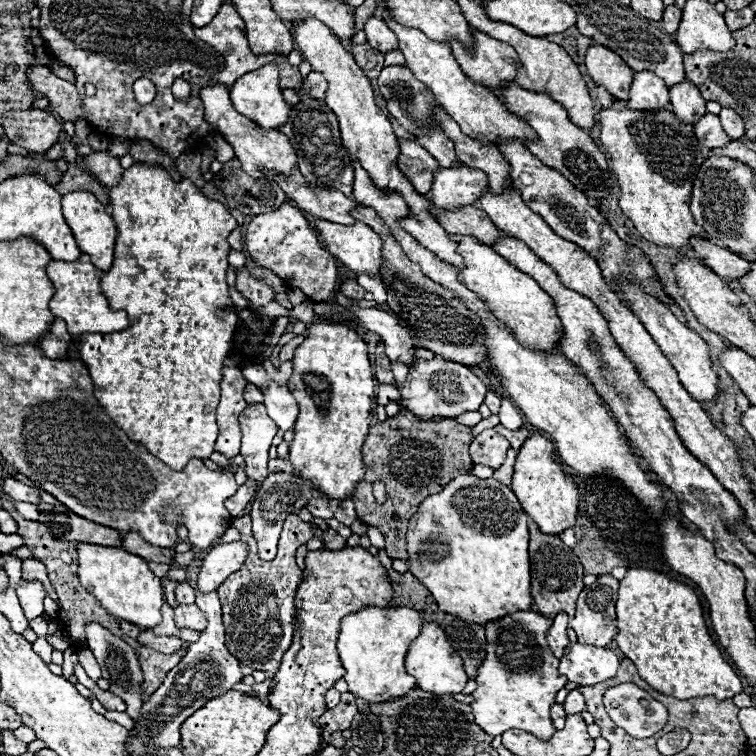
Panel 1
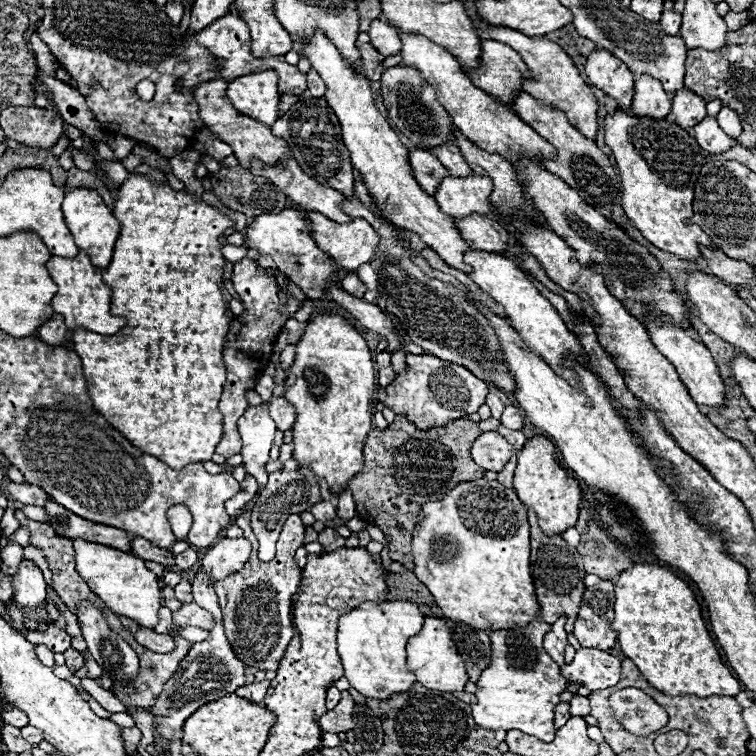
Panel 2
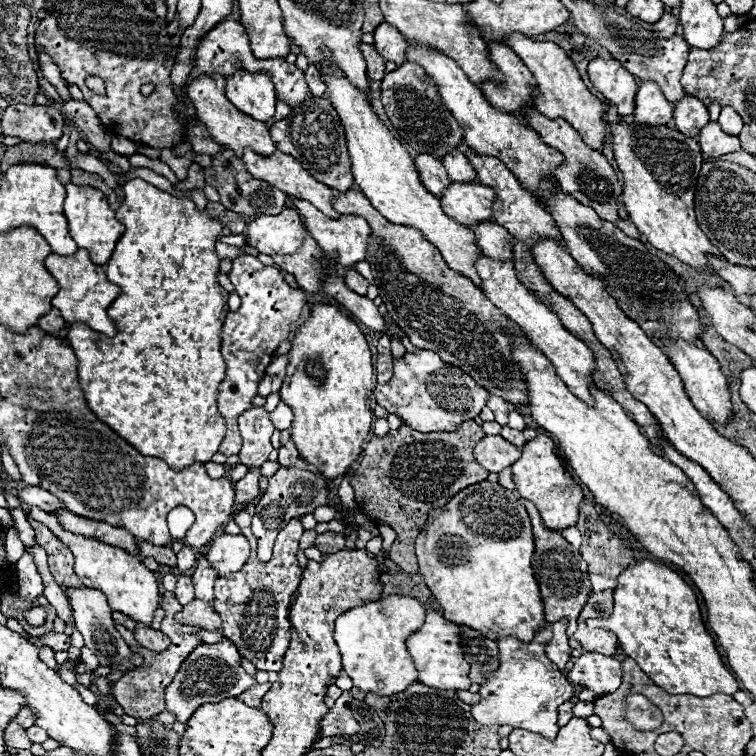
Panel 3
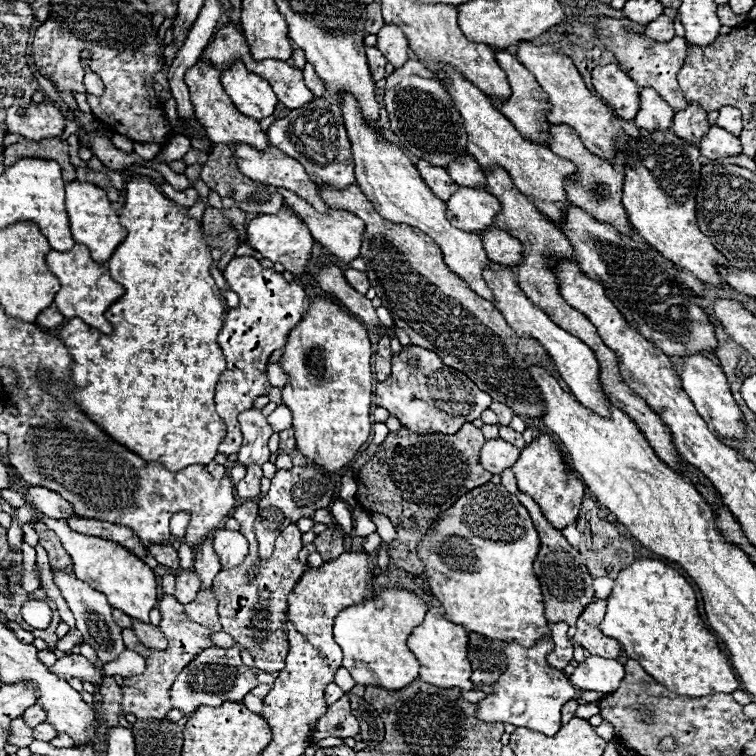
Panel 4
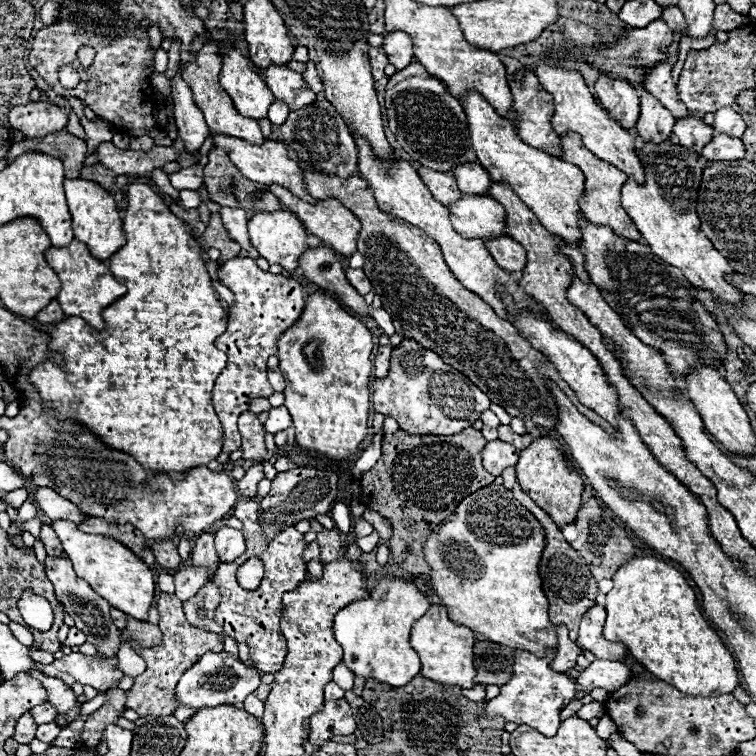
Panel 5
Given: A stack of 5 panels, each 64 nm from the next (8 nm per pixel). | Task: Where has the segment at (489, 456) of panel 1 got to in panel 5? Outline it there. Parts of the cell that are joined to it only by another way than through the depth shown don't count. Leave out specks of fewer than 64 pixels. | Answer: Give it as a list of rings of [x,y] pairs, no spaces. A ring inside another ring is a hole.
[[[492,440],[486,444],[486,450],[482,454],[482,460],[484,460],[484,468],[494,474],[494,476],[500,476],[506,468],[510,466],[516,466],[518,462],[518,450],[514,450],[514,446],[502,442],[502,440]]]

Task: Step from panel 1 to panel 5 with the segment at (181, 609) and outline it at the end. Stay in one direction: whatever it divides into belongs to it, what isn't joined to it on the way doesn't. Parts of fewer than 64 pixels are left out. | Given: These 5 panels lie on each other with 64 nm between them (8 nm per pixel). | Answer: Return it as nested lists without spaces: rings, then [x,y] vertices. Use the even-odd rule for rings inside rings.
[[[210,580],[206,586],[202,586],[202,590],[198,590],[198,594],[194,598],[184,602],[186,620],[196,628],[220,634],[222,628],[214,620],[214,610],[218,608],[218,604],[220,604],[220,590]]]

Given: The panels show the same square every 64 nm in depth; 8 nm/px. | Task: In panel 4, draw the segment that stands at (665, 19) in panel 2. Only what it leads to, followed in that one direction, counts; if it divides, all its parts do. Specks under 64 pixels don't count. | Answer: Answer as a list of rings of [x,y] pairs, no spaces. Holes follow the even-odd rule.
[[[662,14],[654,22],[650,22],[642,34],[654,42],[668,42],[670,38],[674,38],[674,24]]]

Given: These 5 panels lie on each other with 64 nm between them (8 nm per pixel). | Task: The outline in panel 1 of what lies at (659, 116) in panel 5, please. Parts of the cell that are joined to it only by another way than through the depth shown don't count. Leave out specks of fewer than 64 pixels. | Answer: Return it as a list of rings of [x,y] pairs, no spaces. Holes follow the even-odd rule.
[[[648,70],[634,74],[628,100],[628,106],[632,110],[666,110],[668,102],[670,96],[662,78],[650,74]]]

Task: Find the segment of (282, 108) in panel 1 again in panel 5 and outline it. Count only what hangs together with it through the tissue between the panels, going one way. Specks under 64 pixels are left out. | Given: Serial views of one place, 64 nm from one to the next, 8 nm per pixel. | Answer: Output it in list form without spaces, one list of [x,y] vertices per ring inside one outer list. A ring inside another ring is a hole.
[[[228,48],[224,52],[220,84],[240,114],[256,120],[268,116],[268,106],[274,102],[274,96],[266,82],[252,70],[242,48]]]

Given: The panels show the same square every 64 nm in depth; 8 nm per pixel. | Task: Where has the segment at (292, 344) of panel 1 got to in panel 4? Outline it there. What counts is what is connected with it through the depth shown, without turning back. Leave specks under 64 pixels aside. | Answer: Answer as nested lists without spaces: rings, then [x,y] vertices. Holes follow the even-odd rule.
[[[280,362],[268,366],[268,382],[270,382],[270,386],[276,386],[276,388],[284,388],[286,386],[286,374],[282,372]]]

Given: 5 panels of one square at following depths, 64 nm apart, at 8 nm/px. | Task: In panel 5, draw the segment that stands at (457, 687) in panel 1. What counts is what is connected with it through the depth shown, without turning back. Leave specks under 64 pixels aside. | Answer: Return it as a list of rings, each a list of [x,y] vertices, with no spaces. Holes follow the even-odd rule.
[[[432,604],[430,610],[414,622],[412,626],[412,648],[418,652],[422,662],[422,674],[424,678],[430,678],[434,682],[442,684],[454,684],[462,688],[474,686],[474,644],[476,636],[466,626],[458,626],[448,618],[448,610],[444,604]]]

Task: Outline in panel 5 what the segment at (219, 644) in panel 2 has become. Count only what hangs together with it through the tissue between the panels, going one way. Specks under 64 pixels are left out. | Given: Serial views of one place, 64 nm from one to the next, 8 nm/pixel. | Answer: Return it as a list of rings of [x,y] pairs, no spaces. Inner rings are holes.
[[[200,534],[194,550],[192,550],[192,564],[200,566],[216,566],[220,560],[214,550],[214,534]],[[210,652],[204,654],[186,674],[182,674],[176,686],[176,698],[182,706],[192,708],[206,708],[206,706],[220,706],[220,704],[242,704],[256,688],[260,686],[260,676],[254,668],[244,666],[240,660],[232,658],[228,652]]]

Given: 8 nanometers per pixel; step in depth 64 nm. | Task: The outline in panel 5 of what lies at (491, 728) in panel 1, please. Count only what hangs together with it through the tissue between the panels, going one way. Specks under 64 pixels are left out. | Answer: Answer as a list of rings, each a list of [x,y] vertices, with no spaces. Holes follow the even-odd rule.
[[[514,650],[514,676],[508,684],[500,688],[500,694],[486,704],[486,716],[504,716],[508,722],[528,724],[530,728],[542,732],[544,736],[556,736],[560,726],[560,712],[562,708],[574,700],[576,696],[576,682],[566,676],[558,674],[550,668],[552,652],[544,658],[538,658],[526,650]]]

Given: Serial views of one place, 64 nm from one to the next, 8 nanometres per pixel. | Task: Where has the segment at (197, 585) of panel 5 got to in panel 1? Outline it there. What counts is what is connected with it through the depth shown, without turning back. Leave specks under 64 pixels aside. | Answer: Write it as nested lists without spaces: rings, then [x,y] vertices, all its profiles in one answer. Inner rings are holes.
[[[180,582],[176,586],[176,600],[180,604],[192,604],[194,602],[194,588],[188,582]]]

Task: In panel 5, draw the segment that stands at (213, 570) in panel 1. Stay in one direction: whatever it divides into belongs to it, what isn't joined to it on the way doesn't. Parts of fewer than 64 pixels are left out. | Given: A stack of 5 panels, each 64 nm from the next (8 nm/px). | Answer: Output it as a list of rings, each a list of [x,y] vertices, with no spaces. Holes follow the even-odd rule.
[[[222,526],[216,532],[216,552],[220,556],[220,562],[232,562],[244,550],[246,550],[246,544],[244,544],[244,536],[240,530],[230,528],[230,526]]]

